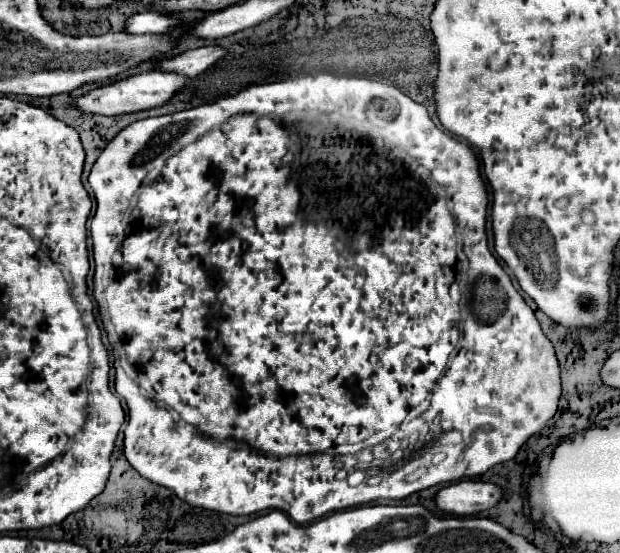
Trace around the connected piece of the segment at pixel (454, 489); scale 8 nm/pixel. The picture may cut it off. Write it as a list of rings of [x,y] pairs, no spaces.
[[[461,480],[441,488],[435,496],[435,506],[443,514],[473,516],[493,508],[501,498],[501,490],[489,482]]]

